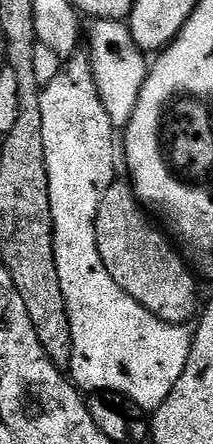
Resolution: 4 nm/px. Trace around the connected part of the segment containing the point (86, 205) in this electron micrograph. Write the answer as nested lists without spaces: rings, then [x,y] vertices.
[[[82,52],[75,53],[68,59],[65,69],[59,72],[57,78],[42,87],[41,94],[41,138],[45,138],[45,166],[49,174],[57,278],[61,278],[61,290],[65,294],[67,313],[73,330],[70,379],[84,393],[120,392],[122,396],[137,402],[137,406],[141,406],[144,412],[154,413],[165,402],[165,398],[169,398],[173,386],[177,386],[177,378],[181,378],[189,362],[195,333],[187,324],[170,324],[149,314],[145,306],[129,298],[129,294],[125,294],[125,290],[121,290],[121,286],[113,282],[113,274],[109,274],[105,262],[101,262],[95,223],[105,190],[109,190],[109,186],[117,180],[117,128],[108,116],[107,105],[91,72],[90,60]]]

